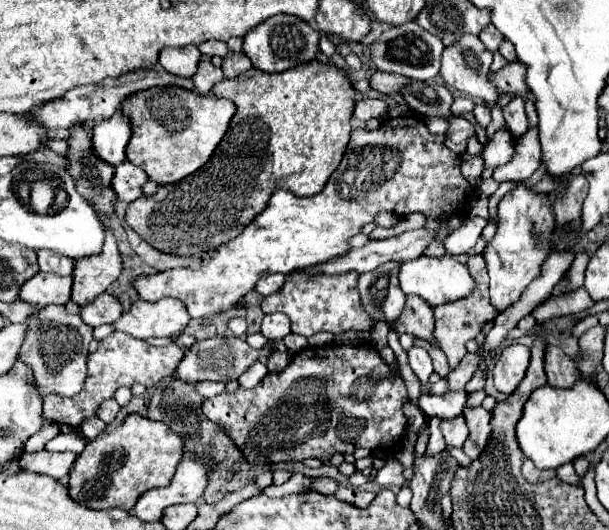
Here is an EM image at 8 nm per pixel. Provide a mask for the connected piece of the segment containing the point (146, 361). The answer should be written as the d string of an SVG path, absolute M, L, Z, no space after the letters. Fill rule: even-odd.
M112 333L100 341L98 351L88 355L88 377L86 377L84 389L74 397L46 395L44 397L44 415L46 415L46 419L56 421L60 425L80 427L84 419L96 415L96 409L100 407L102 401L114 397L118 387L132 387L134 383L154 387L158 381L162 381L164 377L170 377L176 371L182 357L184 357L184 349L178 347L176 343L170 343L166 347L154 347L132 335Z

